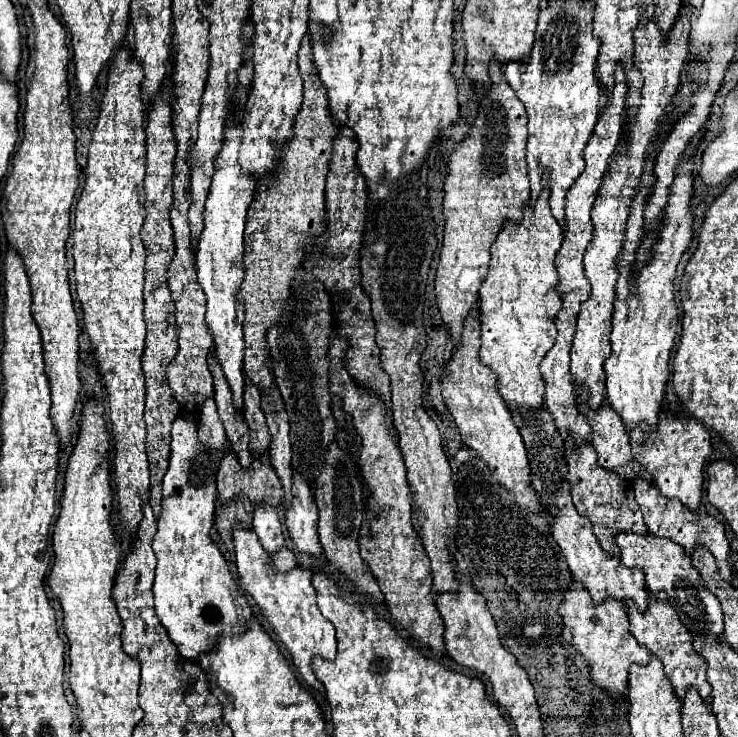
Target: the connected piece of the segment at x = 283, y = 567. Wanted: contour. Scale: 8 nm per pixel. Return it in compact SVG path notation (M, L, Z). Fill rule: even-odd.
M282 548L282 552L278 552L278 556L272 556L272 560L280 572L290 572L296 566L296 558L294 558L292 550L288 550L288 548Z

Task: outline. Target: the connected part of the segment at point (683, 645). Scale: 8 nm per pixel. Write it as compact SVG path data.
M648 596L648 610L646 612L638 612L638 608L634 608L634 604L626 604L626 612L628 612L628 618L630 618L632 636L638 640L640 646L644 646L652 656L656 656L662 662L664 674L670 680L676 698L684 700L686 692L690 688L696 688L698 694L702 696L702 700L706 704L710 704L712 688L706 680L706 662L694 650L692 636L682 626L682 622L680 622L678 614L674 612L674 608L670 608L670 604L658 604L654 600L654 596Z

